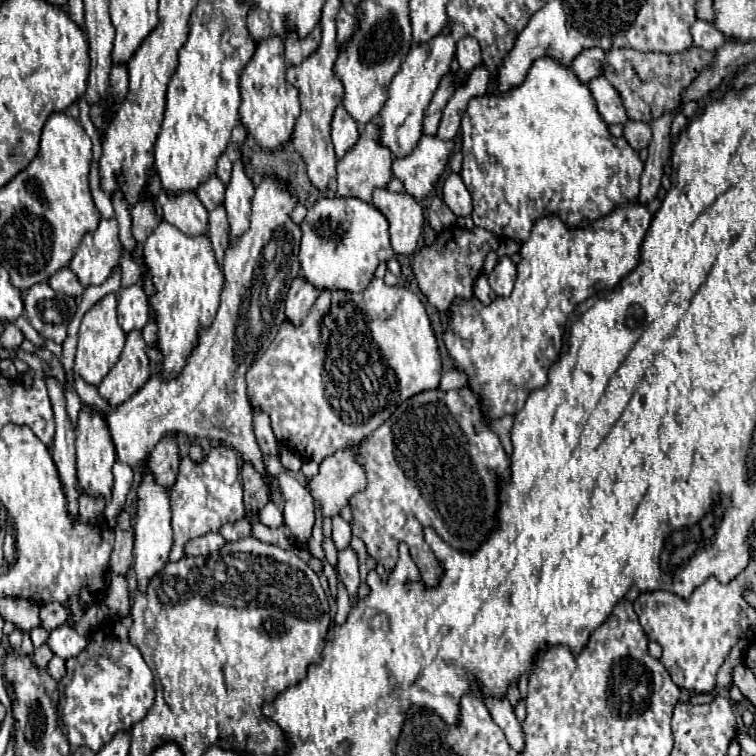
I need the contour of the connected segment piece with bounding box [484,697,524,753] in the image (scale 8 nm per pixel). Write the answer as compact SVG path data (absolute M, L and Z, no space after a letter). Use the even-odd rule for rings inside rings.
M488 697L488 699L484 699L484 703L490 709L490 715L494 717L496 725L504 731L510 747L514 751L522 753L524 751L524 731L522 731L522 725L518 723L518 719L516 719L516 715L514 715L508 699L506 697L504 699L492 699L492 697Z

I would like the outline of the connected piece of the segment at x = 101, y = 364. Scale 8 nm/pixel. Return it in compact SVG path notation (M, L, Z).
M110 293L104 299L100 299L92 309L88 309L82 319L82 325L78 331L74 375L82 377L88 385L98 385L108 375L108 371L114 367L114 363L118 361L124 341L126 341L126 335L116 321L116 295Z

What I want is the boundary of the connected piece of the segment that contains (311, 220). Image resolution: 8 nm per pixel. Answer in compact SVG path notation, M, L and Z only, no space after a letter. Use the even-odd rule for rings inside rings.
M352 197L318 199L300 223L300 231L300 275L318 291L364 291L372 281L376 267L394 257L388 241L388 225L382 213Z

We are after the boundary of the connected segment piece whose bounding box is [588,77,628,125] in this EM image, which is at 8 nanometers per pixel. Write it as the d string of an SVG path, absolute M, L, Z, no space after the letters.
M596 77L592 81L588 81L588 89L596 101L598 113L606 123L618 123L624 125L626 123L626 111L622 109L622 101L616 93L616 89L604 79L604 77Z

